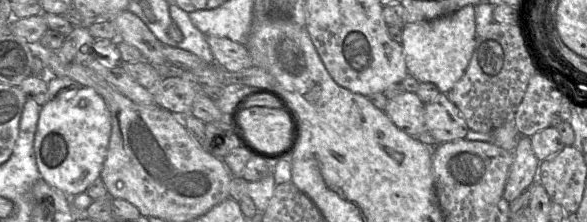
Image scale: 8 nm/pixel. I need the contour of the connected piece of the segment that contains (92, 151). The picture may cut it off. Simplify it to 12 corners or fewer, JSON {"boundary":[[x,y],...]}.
{"boundary":[[80,87],[43,105],[34,153],[67,196],[100,178],[110,112]]}

